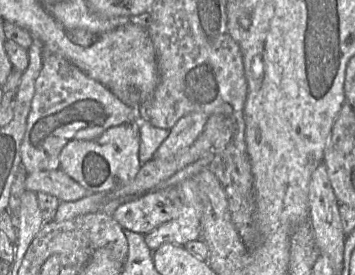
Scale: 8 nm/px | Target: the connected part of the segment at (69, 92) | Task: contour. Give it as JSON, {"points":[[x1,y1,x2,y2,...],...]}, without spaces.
{"points":[[42,49,42,69,35,83,35,94,27,118,26,132,21,144,22,165,28,173,60,169,59,155,77,131,88,126,103,127,100,136,108,128,127,122,135,122,136,109,126,105,105,85,89,77,68,59]]}

